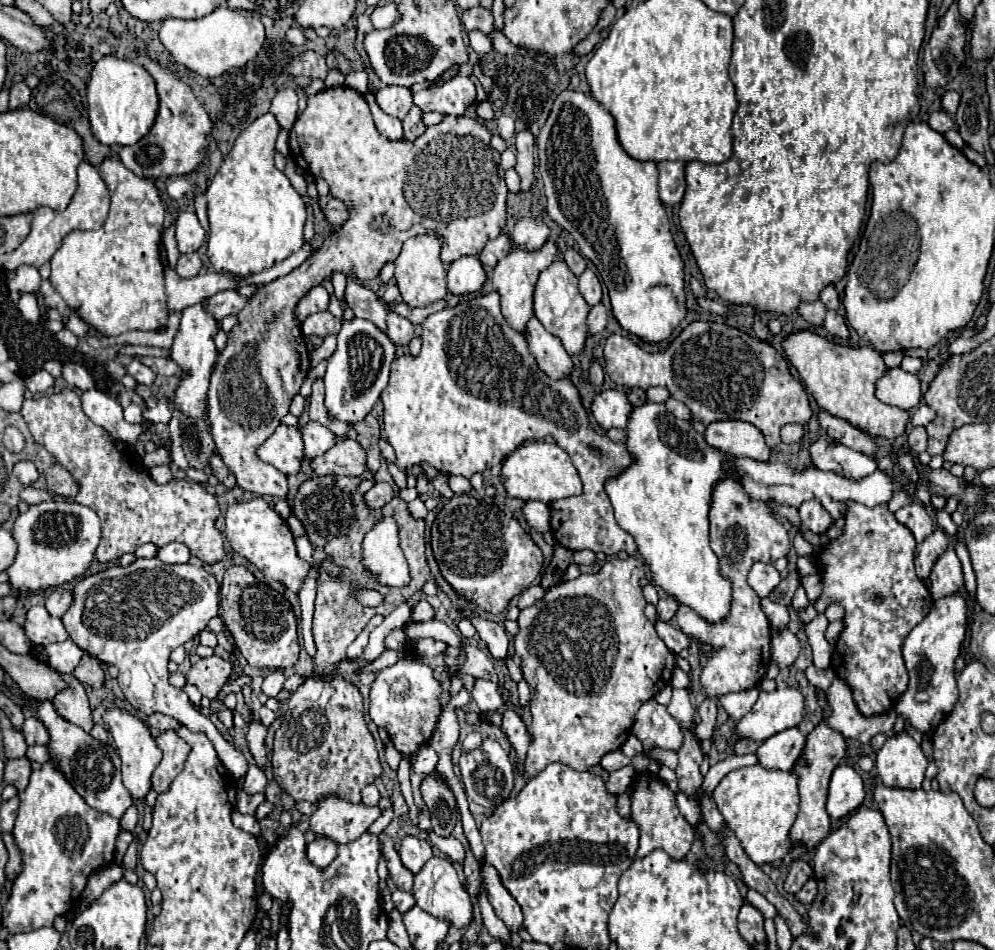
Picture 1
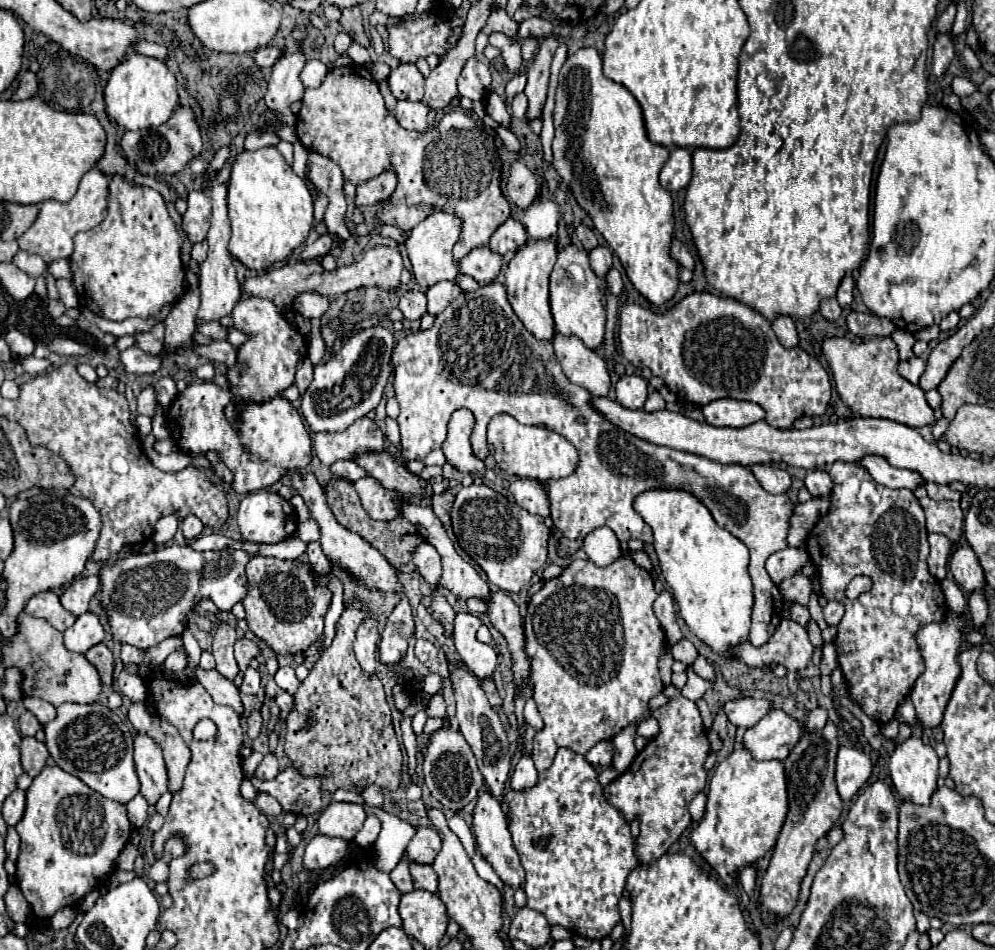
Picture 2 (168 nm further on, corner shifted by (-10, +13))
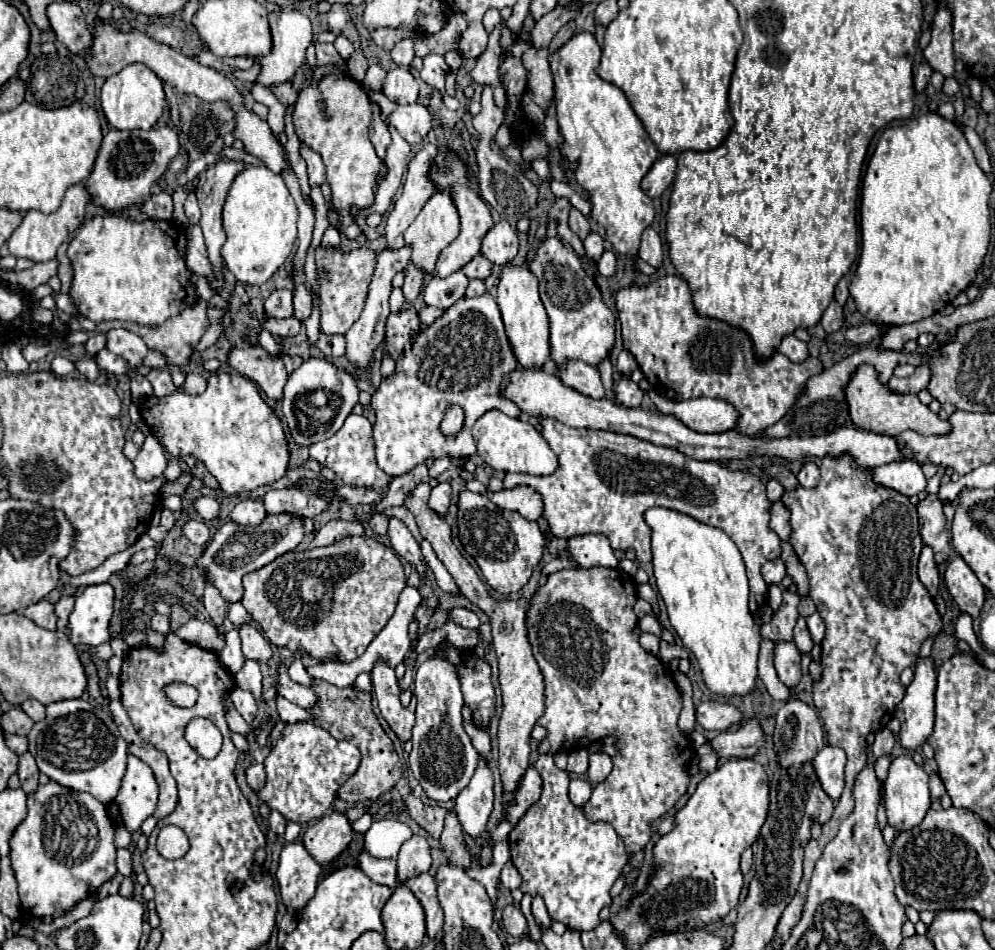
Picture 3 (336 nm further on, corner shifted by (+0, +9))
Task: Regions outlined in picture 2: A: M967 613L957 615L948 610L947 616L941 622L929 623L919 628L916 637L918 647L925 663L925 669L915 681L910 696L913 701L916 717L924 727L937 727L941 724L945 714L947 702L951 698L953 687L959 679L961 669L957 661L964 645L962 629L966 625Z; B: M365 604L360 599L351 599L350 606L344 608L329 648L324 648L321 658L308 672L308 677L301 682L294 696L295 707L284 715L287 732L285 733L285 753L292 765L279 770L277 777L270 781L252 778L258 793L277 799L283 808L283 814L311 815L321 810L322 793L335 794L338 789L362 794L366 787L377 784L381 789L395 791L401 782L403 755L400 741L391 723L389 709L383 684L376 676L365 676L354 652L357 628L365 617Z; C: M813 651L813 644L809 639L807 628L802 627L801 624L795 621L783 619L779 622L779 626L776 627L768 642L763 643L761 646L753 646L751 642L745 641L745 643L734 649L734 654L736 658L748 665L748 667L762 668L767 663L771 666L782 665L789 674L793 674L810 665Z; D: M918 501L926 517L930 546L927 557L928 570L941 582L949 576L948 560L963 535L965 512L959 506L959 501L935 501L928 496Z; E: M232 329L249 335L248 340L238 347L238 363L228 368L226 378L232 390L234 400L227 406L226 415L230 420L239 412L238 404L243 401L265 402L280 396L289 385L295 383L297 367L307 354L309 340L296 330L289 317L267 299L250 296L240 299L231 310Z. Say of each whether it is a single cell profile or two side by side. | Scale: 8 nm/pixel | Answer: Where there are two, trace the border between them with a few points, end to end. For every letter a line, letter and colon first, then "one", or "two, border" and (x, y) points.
A: one
B: two, border (292, 763), (304, 774), (320, 775), (323, 778), (321, 785), (323, 790)
C: one
D: two, border (928, 534), (930, 532), (941, 533), (954, 545)
E: one

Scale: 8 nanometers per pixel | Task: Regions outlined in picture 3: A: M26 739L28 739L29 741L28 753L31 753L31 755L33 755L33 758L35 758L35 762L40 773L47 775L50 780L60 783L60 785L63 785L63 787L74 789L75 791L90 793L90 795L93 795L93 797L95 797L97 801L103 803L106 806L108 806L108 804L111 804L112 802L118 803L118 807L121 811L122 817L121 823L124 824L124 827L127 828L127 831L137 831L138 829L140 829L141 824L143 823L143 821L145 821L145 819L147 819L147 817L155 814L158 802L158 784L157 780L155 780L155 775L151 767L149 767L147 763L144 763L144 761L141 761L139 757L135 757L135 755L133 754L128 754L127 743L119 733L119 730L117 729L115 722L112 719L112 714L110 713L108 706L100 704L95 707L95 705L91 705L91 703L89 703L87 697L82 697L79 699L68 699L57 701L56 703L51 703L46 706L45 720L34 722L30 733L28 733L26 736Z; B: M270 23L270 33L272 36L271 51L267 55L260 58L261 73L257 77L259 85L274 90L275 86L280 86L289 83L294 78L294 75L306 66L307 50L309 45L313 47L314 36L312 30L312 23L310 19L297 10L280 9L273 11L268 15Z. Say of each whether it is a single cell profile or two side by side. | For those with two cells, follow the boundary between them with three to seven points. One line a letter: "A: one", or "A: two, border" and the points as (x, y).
A: two, border (128, 754), (124, 774), (118, 792), (113, 799), (114, 801)
B: one

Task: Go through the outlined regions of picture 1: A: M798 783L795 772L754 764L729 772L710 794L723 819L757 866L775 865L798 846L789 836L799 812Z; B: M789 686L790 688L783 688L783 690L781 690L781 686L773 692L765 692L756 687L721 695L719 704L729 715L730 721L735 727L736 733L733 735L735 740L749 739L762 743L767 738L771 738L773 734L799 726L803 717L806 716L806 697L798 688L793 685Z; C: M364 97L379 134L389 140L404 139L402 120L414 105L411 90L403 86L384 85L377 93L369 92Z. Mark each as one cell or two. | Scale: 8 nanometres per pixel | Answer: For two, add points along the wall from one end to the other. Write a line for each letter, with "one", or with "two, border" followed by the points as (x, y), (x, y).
A: one
B: two, border (760, 689), (750, 710), (734, 725)
C: two, border (374, 94), (376, 103), (386, 113), (397, 117), (401, 121)

